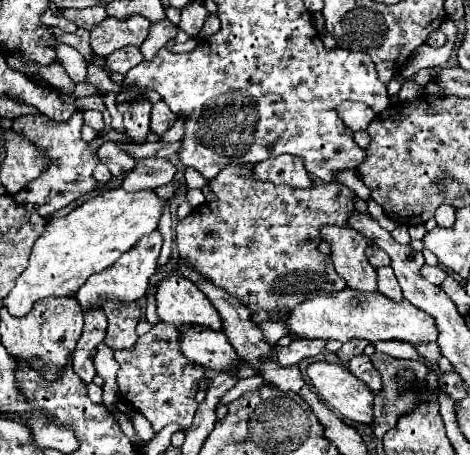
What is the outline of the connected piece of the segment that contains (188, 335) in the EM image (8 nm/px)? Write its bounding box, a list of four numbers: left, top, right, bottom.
[177,325,237,371]

